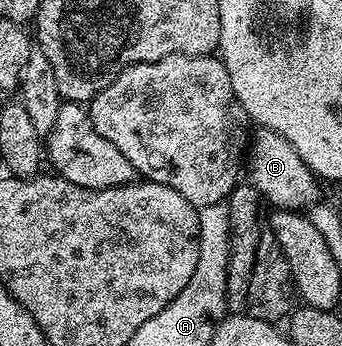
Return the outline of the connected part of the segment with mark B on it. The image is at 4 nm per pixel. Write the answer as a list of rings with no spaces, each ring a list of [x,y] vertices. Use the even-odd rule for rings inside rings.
[[[259,128],[251,140],[246,161],[249,182],[260,193],[261,198],[273,208],[290,212],[301,212],[317,204],[320,200],[320,181],[308,168],[299,153],[283,136],[270,129]]]

